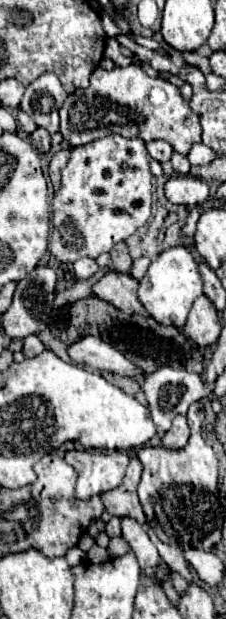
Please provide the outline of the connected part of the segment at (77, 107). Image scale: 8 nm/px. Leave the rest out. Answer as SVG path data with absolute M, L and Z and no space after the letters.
M128 65L114 67L112 71L96 67L90 85L68 95L64 101L60 109L60 133L72 147L86 145L110 133L120 133L124 137L142 137L146 143L164 139L174 151L188 155L190 147L200 141L202 129L200 119L190 111L190 105L182 99L176 85L148 77L140 65Z

